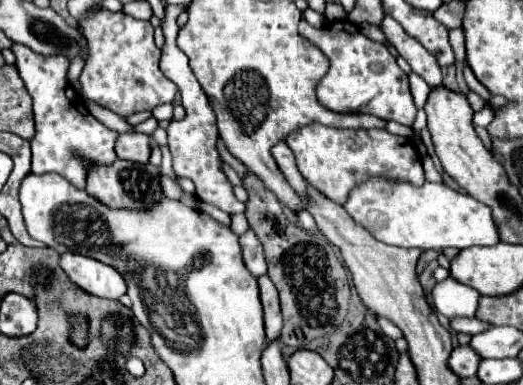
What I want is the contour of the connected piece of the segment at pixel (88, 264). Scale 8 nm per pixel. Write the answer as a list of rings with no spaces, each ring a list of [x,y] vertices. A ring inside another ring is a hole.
[[[63,253],[61,255],[61,269],[69,275],[69,279],[79,285],[83,291],[105,297],[105,299],[119,299],[127,293],[127,285],[123,275],[91,257],[77,255],[77,253]]]

